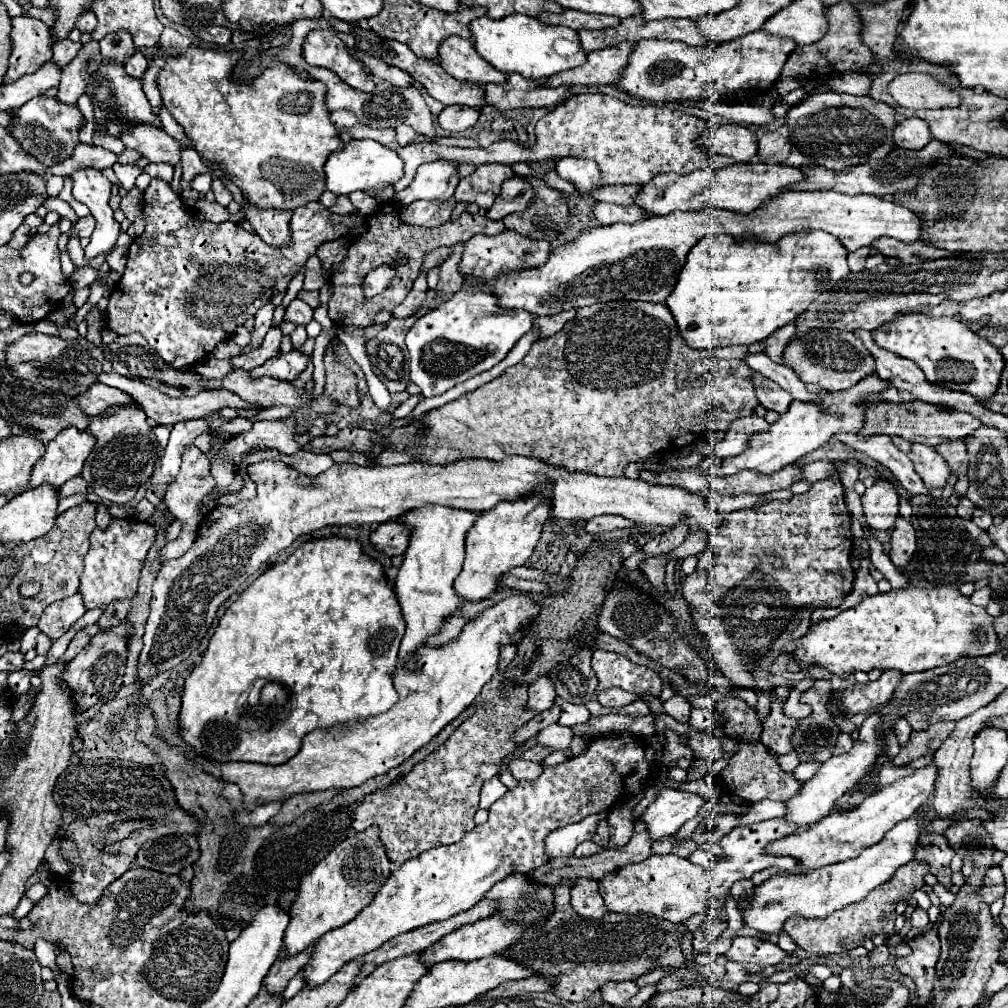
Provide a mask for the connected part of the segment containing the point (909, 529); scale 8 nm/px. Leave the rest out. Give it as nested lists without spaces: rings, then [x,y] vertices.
[[[898,515],[896,525],[890,531],[890,559],[898,569],[904,569],[914,551],[916,551],[916,531],[906,517]]]

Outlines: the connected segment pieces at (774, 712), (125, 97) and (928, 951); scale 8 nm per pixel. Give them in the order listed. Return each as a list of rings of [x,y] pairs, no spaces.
[[[768,691],[770,695],[770,713],[762,721],[762,735],[760,741],[766,743],[766,747],[778,755],[786,755],[794,751],[792,735],[800,725],[800,719],[790,719],[782,713],[782,707],[786,701],[782,701],[774,691]]]
[[[102,63],[102,67],[90,79],[90,83],[86,87],[86,95],[90,97],[90,101],[94,105],[94,115],[96,115],[94,123],[96,123],[98,137],[110,135],[110,137],[120,139],[122,131],[126,131],[128,127],[134,127],[134,125],[152,125],[152,127],[162,129],[162,121],[154,115],[152,105],[142,91],[140,79],[132,79],[124,71],[122,65]]]
[[[930,929],[924,935],[918,935],[914,941],[910,941],[912,955],[900,957],[896,961],[896,967],[904,973],[910,975],[916,981],[918,987],[918,999],[920,1007],[924,1007],[930,1001],[930,991],[932,991],[932,975],[934,975],[934,965],[940,955],[940,941],[936,929]]]

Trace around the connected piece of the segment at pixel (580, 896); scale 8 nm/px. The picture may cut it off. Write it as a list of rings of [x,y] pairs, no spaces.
[[[578,879],[572,885],[570,891],[572,907],[576,909],[578,915],[588,917],[588,919],[602,919],[608,913],[608,907],[604,905],[602,895],[598,893],[598,883],[590,879]]]

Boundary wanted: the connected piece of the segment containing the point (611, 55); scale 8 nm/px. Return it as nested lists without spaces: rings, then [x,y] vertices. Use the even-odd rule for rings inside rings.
[[[618,43],[608,49],[592,51],[588,53],[588,59],[584,65],[562,71],[560,75],[548,77],[544,87],[560,87],[560,85],[606,85],[606,83],[616,83],[620,77],[620,71],[624,69],[628,61],[628,53],[632,51],[634,43]]]

